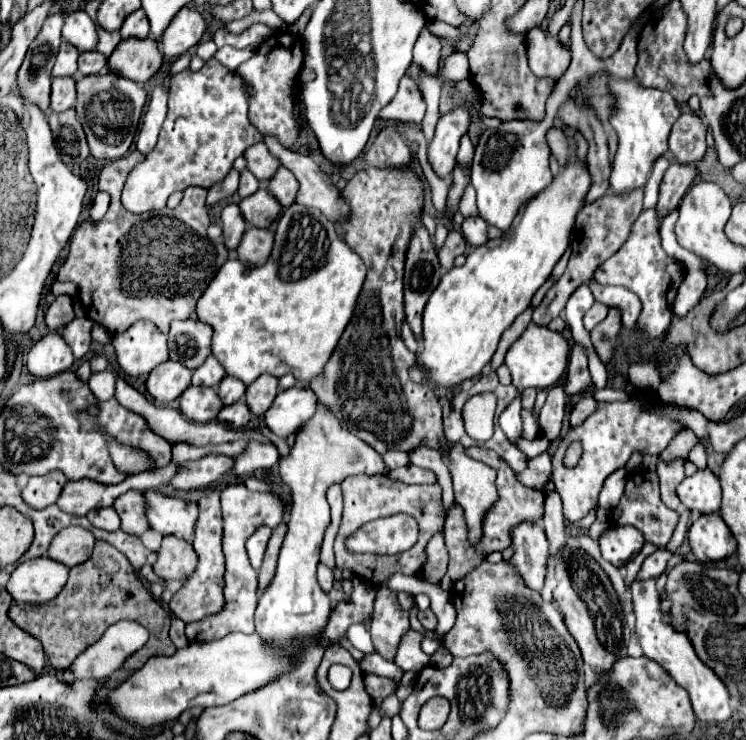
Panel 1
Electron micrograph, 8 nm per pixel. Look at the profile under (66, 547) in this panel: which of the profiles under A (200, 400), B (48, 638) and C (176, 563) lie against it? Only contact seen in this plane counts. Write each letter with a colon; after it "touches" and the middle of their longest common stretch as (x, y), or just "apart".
A: apart
B: touches (82, 562)
C: apart

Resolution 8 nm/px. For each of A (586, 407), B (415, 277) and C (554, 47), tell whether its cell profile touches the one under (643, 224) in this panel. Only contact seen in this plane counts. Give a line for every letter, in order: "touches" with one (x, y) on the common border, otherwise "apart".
A: apart
B: apart
C: apart

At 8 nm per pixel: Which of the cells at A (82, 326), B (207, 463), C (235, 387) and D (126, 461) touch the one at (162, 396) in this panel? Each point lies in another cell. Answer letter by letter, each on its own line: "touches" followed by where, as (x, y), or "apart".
A: apart
B: apart
C: apart
D: apart

